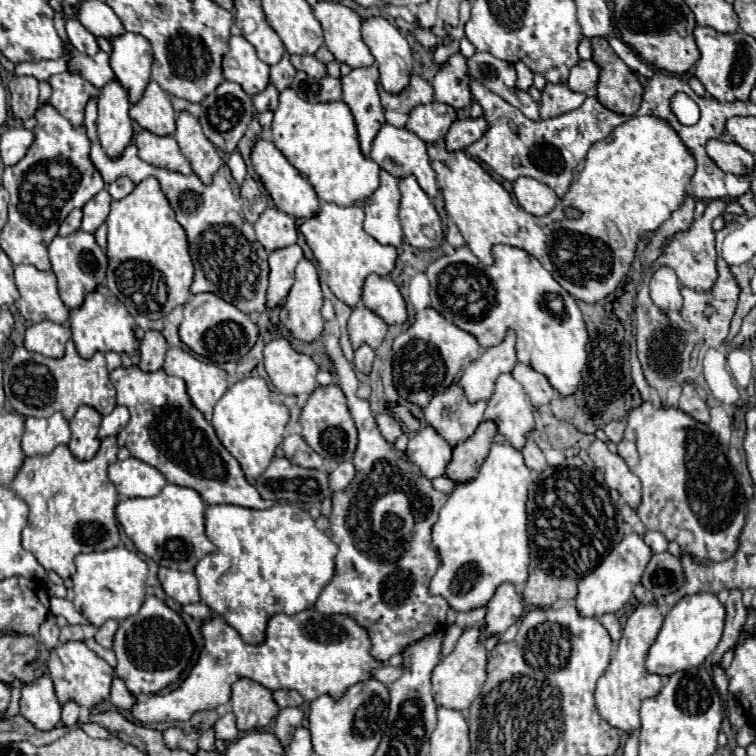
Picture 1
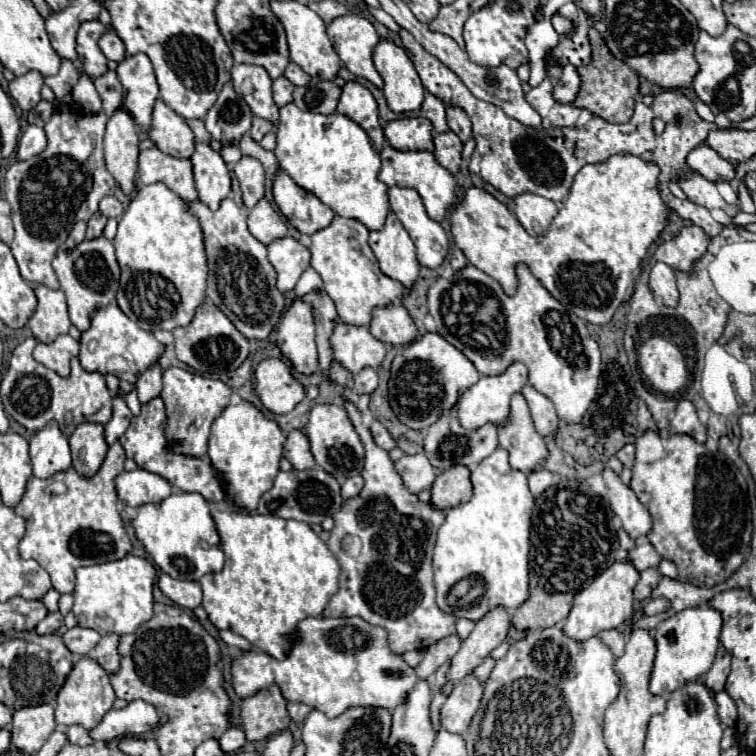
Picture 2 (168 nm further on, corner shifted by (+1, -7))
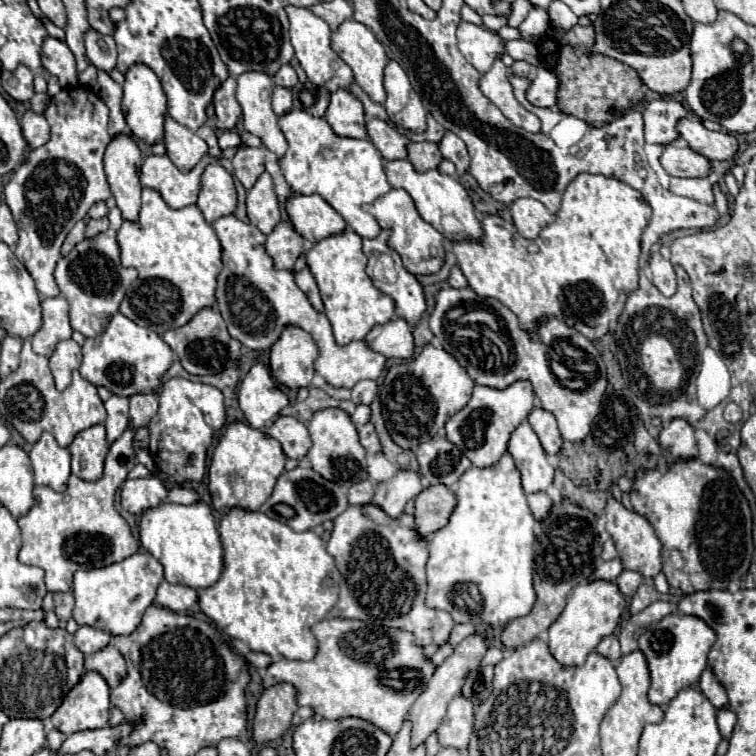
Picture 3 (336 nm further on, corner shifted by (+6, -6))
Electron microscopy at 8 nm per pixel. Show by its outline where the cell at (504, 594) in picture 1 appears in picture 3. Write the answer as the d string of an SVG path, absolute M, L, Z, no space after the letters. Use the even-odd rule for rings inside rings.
M474 633L474 635L466 637L466 639L454 649L454 655L448 657L448 659L436 669L436 673L432 675L432 679L430 679L430 683L428 683L428 689L418 697L418 701L412 705L410 715L408 715L408 719L412 721L412 749L418 747L418 745L422 745L422 743L426 741L426 737L432 735L432 733L438 729L440 721L442 721L444 715L446 715L448 703L450 703L456 695L460 695L460 689L462 689L462 685L464 685L464 681L466 681L466 675L468 675L472 669L476 669L476 667L480 665L480 659L484 657L484 653L486 653L484 637L478 635L478 633Z

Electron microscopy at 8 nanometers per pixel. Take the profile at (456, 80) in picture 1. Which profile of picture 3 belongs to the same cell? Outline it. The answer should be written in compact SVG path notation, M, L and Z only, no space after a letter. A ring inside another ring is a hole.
M446 131L444 139L440 141L440 153L442 153L442 157L450 159L456 165L458 177L462 177L462 175L468 173L468 169L470 169L470 155L466 151L464 141L458 135Z

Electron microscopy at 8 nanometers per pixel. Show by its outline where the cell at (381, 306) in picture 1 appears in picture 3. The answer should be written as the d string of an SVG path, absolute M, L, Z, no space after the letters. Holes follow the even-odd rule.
M392 319L386 325L376 325L368 335L366 343L372 351L386 359L410 359L414 355L412 329L402 319Z

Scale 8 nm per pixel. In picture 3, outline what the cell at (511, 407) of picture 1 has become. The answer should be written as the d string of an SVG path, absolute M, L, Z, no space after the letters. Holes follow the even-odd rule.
M528 421L512 433L508 453L514 457L514 463L522 473L522 487L526 493L546 491L548 485L552 485L554 467L548 463L546 453Z

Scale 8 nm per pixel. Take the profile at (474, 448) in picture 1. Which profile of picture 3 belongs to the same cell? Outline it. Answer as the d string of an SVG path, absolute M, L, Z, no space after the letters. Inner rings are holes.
M432 485L426 487L416 497L416 511L414 511L414 523L416 533L422 539L428 539L432 533L440 531L446 523L456 505L456 497L446 485Z

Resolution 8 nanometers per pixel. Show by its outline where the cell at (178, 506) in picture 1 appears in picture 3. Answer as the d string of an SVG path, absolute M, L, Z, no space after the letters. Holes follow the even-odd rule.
M200 501L196 505L162 503L142 513L140 519L142 547L152 553L164 567L166 581L192 589L214 585L222 573L222 543L210 507Z

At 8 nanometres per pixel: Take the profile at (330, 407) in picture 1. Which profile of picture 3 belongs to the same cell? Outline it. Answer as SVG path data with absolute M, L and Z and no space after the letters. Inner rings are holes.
M322 409L312 417L308 431L310 431L312 447L310 447L306 457L310 459L312 469L316 473L320 473L324 479L334 481L334 483L344 485L344 487L350 487L350 485L364 481L368 477L366 451L358 441L356 427L354 427L348 413L344 413L342 409Z

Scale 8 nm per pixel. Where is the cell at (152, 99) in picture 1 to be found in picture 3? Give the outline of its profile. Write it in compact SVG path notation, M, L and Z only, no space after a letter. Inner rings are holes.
M166 117L164 129L166 129L164 143L166 143L166 149L168 149L170 161L182 173L188 173L208 153L206 141L200 139L194 131L176 123L172 117Z

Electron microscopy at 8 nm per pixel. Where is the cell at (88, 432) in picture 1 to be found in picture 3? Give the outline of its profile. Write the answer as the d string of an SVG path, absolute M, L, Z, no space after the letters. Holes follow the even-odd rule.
M102 423L78 433L68 449L72 455L72 473L76 477L84 481L96 481L102 477L104 459L110 449Z

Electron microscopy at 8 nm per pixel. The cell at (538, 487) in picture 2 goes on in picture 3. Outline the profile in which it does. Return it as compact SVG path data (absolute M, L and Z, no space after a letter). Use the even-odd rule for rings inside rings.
M532 493L532 495L528 495L528 503L530 503L532 515L534 515L536 521L544 521L550 515L552 501L550 501L550 497L546 493Z

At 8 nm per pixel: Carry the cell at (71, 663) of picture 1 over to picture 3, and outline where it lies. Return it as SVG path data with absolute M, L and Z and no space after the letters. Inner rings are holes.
M86 671L82 681L66 695L66 701L50 717L64 735L106 727L110 719L110 687L94 671Z

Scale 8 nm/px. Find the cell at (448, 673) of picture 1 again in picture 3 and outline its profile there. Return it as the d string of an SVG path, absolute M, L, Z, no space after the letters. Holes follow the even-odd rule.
M458 695L448 705L446 717L436 731L438 743L442 747L454 747L458 751L464 751L470 743L472 733L474 733L474 709L470 701Z

